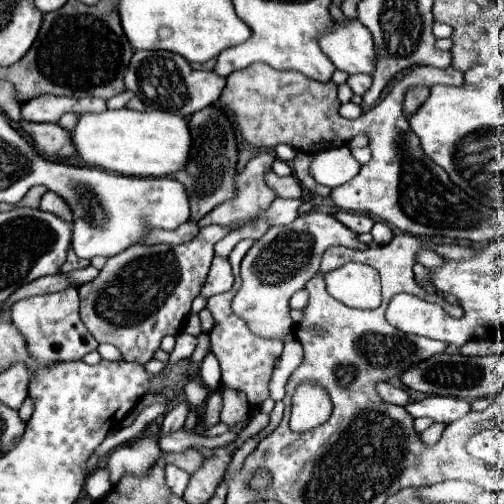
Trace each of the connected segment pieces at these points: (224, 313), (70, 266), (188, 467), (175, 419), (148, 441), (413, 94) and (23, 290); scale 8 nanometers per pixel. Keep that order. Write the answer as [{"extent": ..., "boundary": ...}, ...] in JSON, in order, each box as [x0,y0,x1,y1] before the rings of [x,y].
[{"extent":[206,238,284,406],"boundary":[[[246,238],[246,240],[240,240],[234,250],[230,252],[230,264],[232,264],[232,272],[234,272],[234,286],[232,290],[224,292],[224,294],[216,294],[216,296],[210,296],[208,302],[206,302],[206,308],[212,312],[214,316],[214,328],[210,330],[210,350],[216,354],[218,362],[220,362],[220,370],[222,370],[222,384],[234,388],[234,390],[240,390],[248,396],[248,402],[252,406],[260,406],[268,396],[268,382],[272,378],[272,366],[274,366],[274,360],[282,354],[282,348],[284,348],[284,340],[282,338],[262,338],[262,336],[256,336],[252,334],[252,330],[248,328],[248,324],[236,316],[230,308],[230,302],[234,298],[234,294],[238,292],[240,288],[240,276],[238,276],[238,266],[240,266],[240,260],[244,258],[244,254],[248,252],[248,248],[254,244],[252,238]]]},{"extent":[62,250,90,272],"boundary":[[[70,250],[70,252],[68,252],[68,260],[66,260],[66,264],[62,266],[62,272],[74,272],[74,270],[80,270],[80,268],[86,268],[86,266],[90,266],[90,262],[76,258],[74,252]]]},{"extent":[156,450,204,474],"boundary":[[[186,450],[186,452],[180,452],[180,454],[160,452],[160,456],[156,458],[156,462],[158,462],[158,460],[162,460],[164,464],[176,464],[178,468],[186,470],[188,474],[192,474],[192,472],[202,464],[204,456],[200,456],[196,450]]]},{"extent":[162,402,190,432],"boundary":[[[180,402],[176,404],[172,410],[168,410],[164,414],[164,422],[162,422],[162,430],[164,432],[174,432],[174,430],[182,430],[184,426],[184,420],[186,420],[186,414],[188,414],[190,406],[186,402]]]},{"extent":[106,438,158,484],"boundary":[[[142,438],[130,444],[124,444],[112,452],[112,456],[106,462],[106,468],[110,470],[110,482],[116,484],[122,474],[144,474],[148,468],[152,468],[152,460],[156,458],[158,442],[156,438]]]},{"extent":[404,86,428,116],"boundary":[[[414,86],[406,92],[406,98],[404,98],[404,114],[410,116],[426,98],[428,98],[428,88],[426,86]]]},{"extent":[4,272,78,312],"boundary":[[[62,272],[54,274],[54,276],[42,276],[34,282],[28,282],[24,286],[18,288],[18,292],[14,292],[12,300],[8,300],[8,304],[4,306],[4,312],[10,310],[10,304],[14,304],[16,300],[22,300],[22,298],[28,298],[28,296],[36,296],[36,294],[50,294],[50,292],[60,292],[60,290],[66,290],[68,286],[72,288],[78,288],[78,284],[70,282],[68,276],[64,276]]]}]

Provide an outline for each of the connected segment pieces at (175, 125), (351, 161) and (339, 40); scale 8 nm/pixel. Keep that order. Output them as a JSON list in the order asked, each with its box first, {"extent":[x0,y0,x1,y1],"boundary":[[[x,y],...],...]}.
[{"extent":[70,108,190,176],"boundary":[[[120,108],[104,112],[86,112],[80,114],[76,128],[70,132],[70,138],[76,148],[76,154],[88,168],[102,168],[126,176],[166,176],[166,174],[172,176],[176,168],[182,168],[184,160],[188,160],[188,148],[190,148],[190,132],[186,118],[160,110],[134,112],[128,108]]]},{"extent":[310,146,360,188],"boundary":[[[340,146],[340,148],[318,152],[314,156],[310,172],[316,182],[320,182],[328,188],[336,188],[336,186],[352,180],[360,172],[360,164],[350,154],[348,146]]]},{"extent":[320,20,376,74],"boundary":[[[358,20],[334,22],[328,32],[320,34],[320,48],[338,70],[348,74],[372,74],[376,66],[372,34]]]}]

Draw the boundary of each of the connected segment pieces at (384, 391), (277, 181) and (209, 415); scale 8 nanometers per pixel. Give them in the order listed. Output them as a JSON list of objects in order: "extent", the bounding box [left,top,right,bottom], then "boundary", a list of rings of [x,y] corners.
[{"extent":[376,382,410,406],"boundary":[[[378,382],[376,384],[376,392],[378,396],[384,400],[384,402],[390,402],[390,404],[398,404],[398,406],[404,406],[410,402],[410,396],[404,388],[400,386],[394,386],[394,384],[388,384],[388,382]]]},{"extent":[266,170,302,198],"boundary":[[[270,170],[266,174],[266,182],[276,192],[276,196],[280,196],[280,198],[300,198],[302,196],[302,188],[294,176],[280,178]]]},{"extent":[204,392,222,426],"boundary":[[[212,392],[206,408],[204,408],[204,424],[206,426],[214,426],[216,422],[220,422],[220,412],[222,409],[222,397],[219,392]]]}]

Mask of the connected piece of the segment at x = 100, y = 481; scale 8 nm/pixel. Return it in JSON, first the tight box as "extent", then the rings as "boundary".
{"extent":[86,468,112,500],"boundary":[[[96,468],[86,480],[86,492],[94,500],[98,500],[100,496],[106,496],[106,492],[110,488],[112,488],[112,484],[108,482],[108,470],[106,468]]]}

